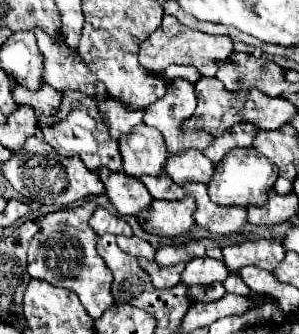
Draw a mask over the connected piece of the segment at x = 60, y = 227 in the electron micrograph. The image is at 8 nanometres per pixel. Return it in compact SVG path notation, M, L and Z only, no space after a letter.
M87 200L83 206L59 210L39 218L37 220L39 232L33 236L29 244L29 254L27 254L29 276L43 278L49 284L57 284L61 288L73 290L91 318L99 318L113 304L113 294L111 294L113 276L105 266L103 258L97 254L97 248L95 248L97 234L89 226L89 220L95 208L97 208L97 202Z

